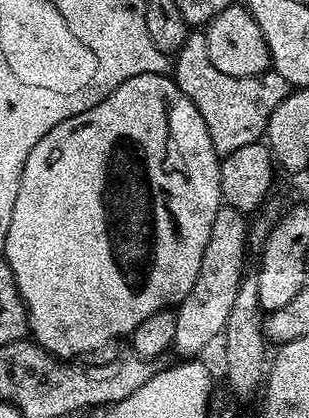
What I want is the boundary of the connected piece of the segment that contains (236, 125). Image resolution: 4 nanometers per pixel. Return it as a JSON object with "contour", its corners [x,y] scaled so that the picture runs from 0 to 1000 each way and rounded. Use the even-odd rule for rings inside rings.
{"contour":[[[644,69],[608,81],[599,108],[586,108],[563,134],[560,187],[586,222],[599,222],[599,232],[638,251],[650,289],[663,289],[663,309],[676,309],[689,356],[715,376],[786,347],[841,340],[854,330],[874,273],[926,237],[935,220],[922,184],[874,165],[819,184],[741,184],[741,175],[715,175],[715,165],[676,146],[670,89]]]}

